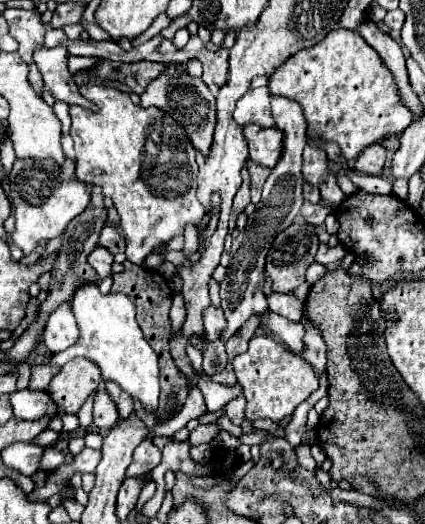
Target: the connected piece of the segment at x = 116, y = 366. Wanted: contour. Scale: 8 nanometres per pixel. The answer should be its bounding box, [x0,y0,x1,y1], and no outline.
[50,282,160,410]

